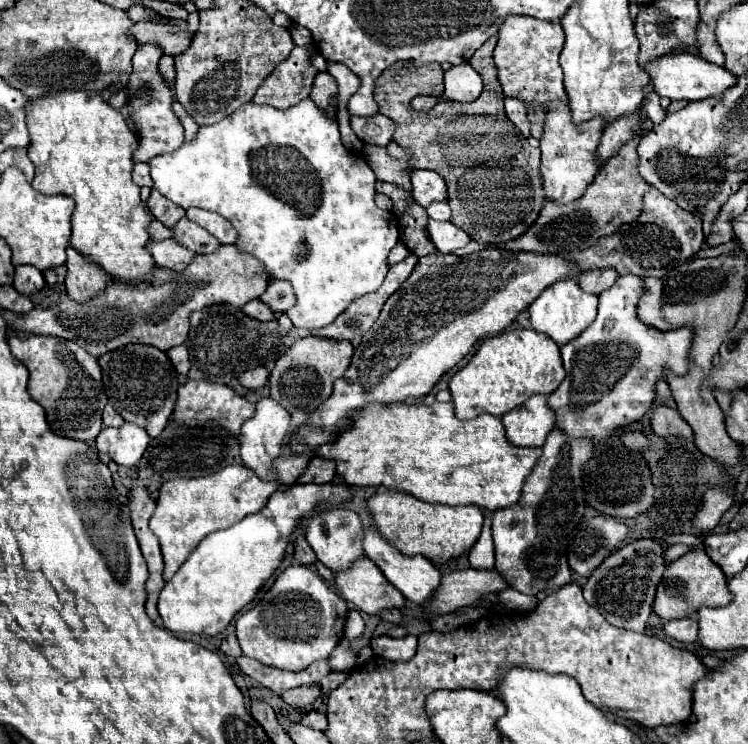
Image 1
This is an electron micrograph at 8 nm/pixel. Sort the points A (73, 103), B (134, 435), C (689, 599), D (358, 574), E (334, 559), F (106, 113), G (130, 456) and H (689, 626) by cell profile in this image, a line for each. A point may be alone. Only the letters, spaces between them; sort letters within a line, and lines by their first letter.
A F
B G
C
D
E
H

